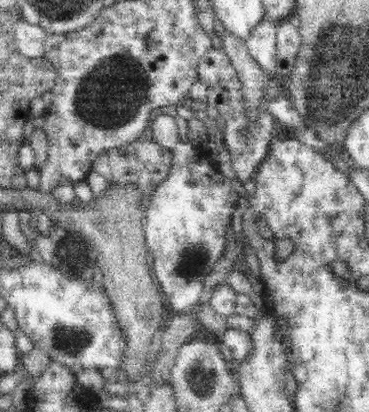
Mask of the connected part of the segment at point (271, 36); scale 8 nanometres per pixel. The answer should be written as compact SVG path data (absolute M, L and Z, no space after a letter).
M267 18L258 24L250 38L245 42L249 55L252 56L265 71L277 72L277 36L274 21Z

